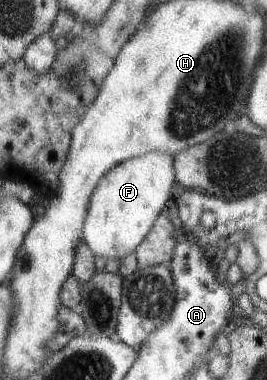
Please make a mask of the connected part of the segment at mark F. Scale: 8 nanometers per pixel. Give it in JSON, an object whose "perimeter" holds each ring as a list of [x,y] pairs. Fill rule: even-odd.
{"perimeter":[[[158,150],[130,158],[106,172],[90,196],[82,224],[82,239],[92,254],[104,260],[116,260],[135,252],[158,215],[166,212],[166,202],[175,178],[170,156]]]}

